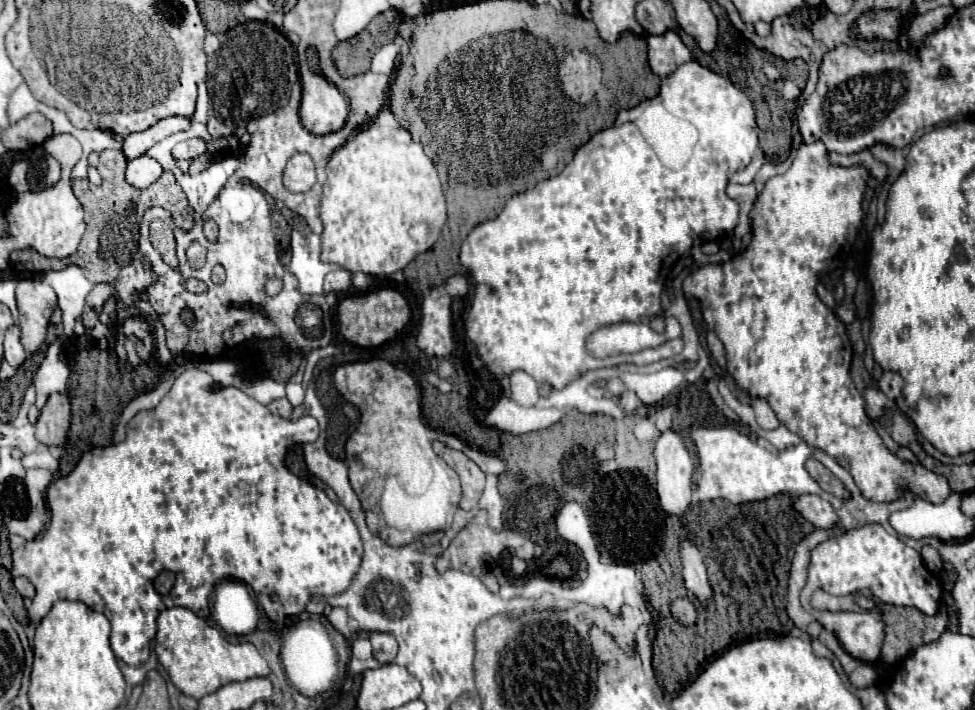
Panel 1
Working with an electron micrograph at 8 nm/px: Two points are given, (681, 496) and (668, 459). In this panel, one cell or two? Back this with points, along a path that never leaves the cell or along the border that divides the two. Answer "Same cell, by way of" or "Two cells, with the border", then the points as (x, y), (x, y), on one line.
Same cell, by way of (678, 478)

